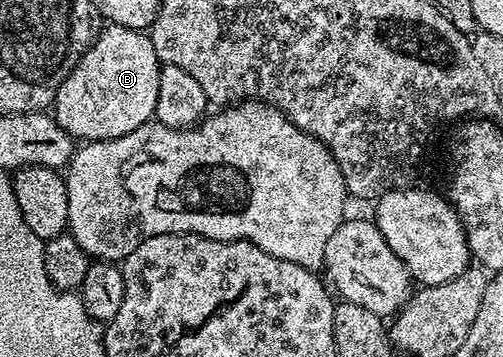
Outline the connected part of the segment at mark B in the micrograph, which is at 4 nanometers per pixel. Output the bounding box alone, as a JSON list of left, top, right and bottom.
[52,23,162,142]

